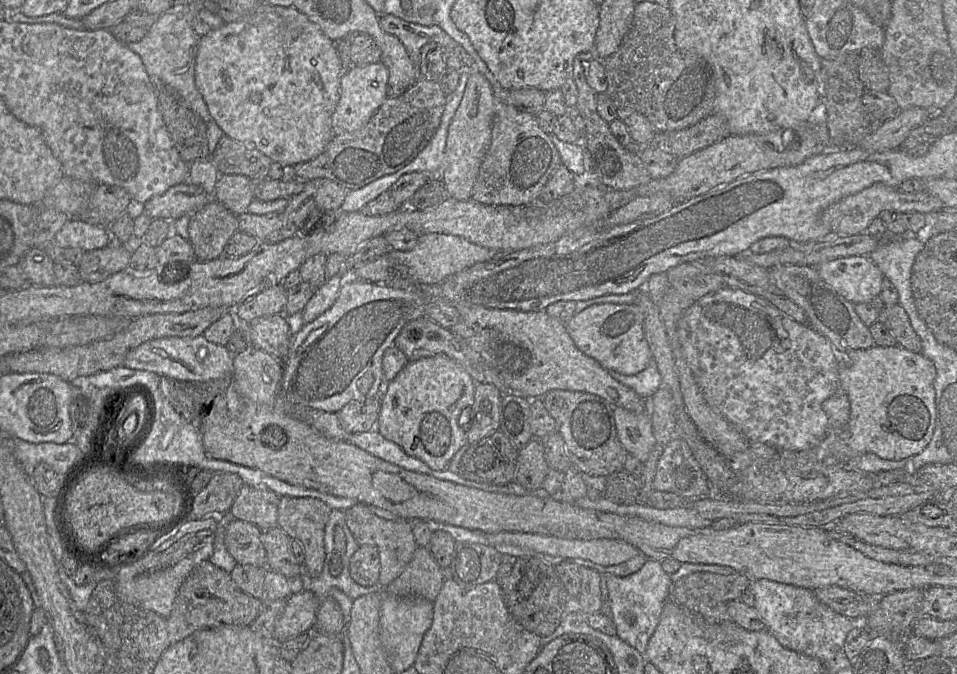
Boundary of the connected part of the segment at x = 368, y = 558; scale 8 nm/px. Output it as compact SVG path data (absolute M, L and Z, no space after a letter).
M368 545L358 547L349 559L349 574L358 585L370 587L377 584L380 561L377 548Z

